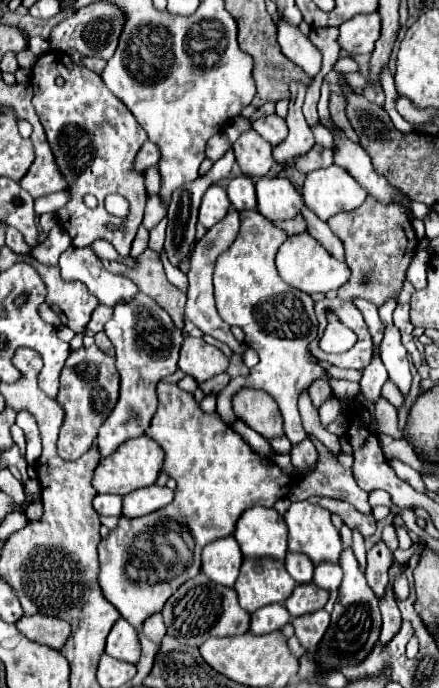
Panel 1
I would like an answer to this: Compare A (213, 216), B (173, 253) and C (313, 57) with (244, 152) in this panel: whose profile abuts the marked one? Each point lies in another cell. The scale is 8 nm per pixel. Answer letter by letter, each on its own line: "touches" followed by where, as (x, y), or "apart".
A: apart
B: touches (234, 154)
C: apart

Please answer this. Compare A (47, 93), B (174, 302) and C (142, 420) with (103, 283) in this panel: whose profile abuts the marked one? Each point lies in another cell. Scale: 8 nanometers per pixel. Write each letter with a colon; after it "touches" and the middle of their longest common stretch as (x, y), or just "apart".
A: touches (80, 247)
B: touches (118, 273)
C: touches (126, 299)

